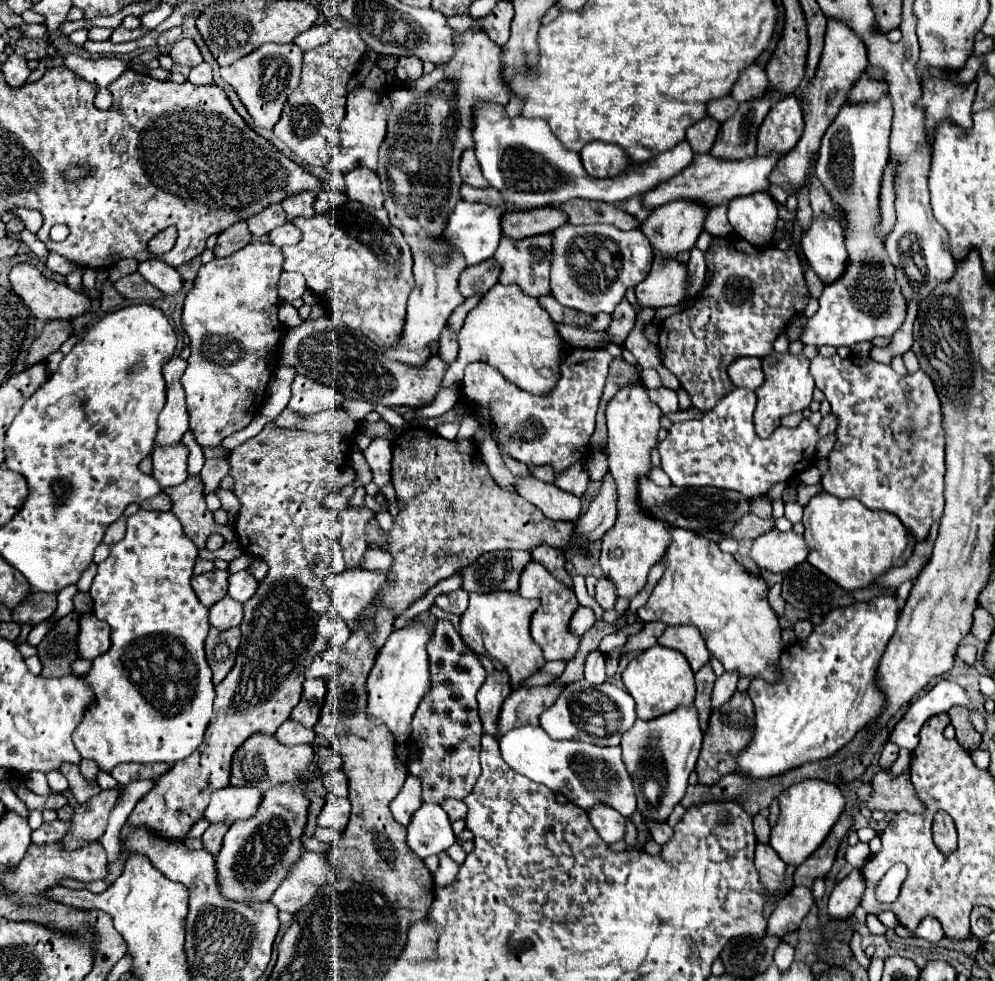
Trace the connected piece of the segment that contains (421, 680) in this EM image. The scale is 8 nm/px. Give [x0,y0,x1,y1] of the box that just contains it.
[366,610,436,742]

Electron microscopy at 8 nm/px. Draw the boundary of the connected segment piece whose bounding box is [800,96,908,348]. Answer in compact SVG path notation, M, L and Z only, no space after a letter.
M882 96L878 102L864 102L864 104L846 104L838 112L836 120L830 124L822 138L822 146L816 160L816 178L822 182L822 186L828 190L830 198L840 206L842 218L846 222L844 236L846 236L846 250L848 250L848 264L844 274L824 286L824 292L820 296L820 308L818 312L808 318L808 324L804 326L804 332L800 340L804 344L814 346L854 346L858 342L874 340L880 336L890 338L906 320L908 302L904 300L904 294L900 294L900 286L896 286L896 268L892 262L888 262L886 256L886 238L880 236L880 188L882 188L882 176L884 168L888 164L888 136L890 136L890 124L892 124L892 104L888 96Z

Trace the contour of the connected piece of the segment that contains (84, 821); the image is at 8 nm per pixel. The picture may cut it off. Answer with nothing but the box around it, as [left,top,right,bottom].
[62,786,122,848]

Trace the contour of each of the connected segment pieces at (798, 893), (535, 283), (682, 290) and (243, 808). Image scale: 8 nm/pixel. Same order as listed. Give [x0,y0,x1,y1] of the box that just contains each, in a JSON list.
[[768,886,814,938],[494,234,552,296],[636,252,688,306],[204,786,262,824]]

